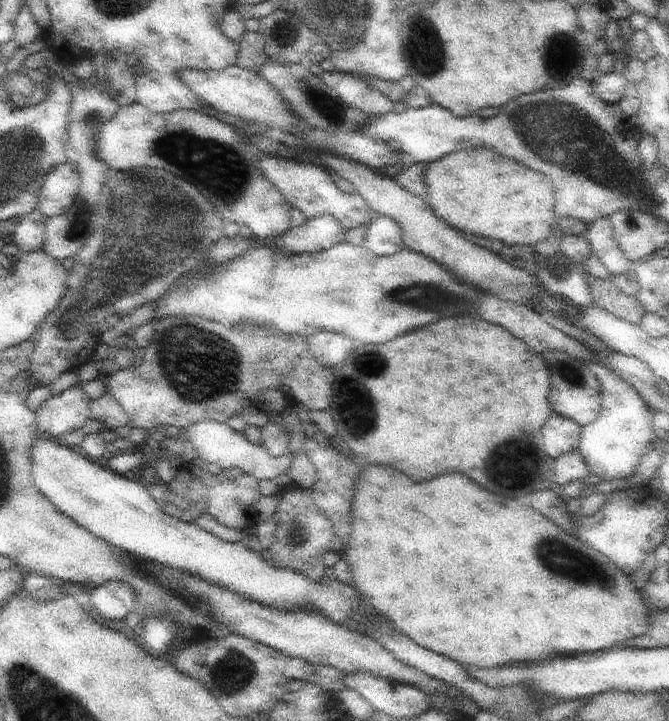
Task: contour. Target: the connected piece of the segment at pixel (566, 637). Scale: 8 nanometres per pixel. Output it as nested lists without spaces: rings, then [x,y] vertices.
[[[379,464],[362,467],[353,488],[351,502],[353,527],[350,538],[344,544],[343,559],[349,564],[353,581],[361,597],[378,614],[388,617],[394,626],[410,637],[417,645],[459,661],[462,666],[493,667],[510,663],[545,661],[557,656],[596,652],[624,646],[628,639],[646,632],[649,617],[647,606],[642,604],[640,592],[630,582],[629,576],[605,554],[578,540],[554,524],[546,515],[540,514],[532,505],[512,498],[504,498],[482,490],[477,482],[464,474],[444,474],[440,478],[416,484],[406,474]]]

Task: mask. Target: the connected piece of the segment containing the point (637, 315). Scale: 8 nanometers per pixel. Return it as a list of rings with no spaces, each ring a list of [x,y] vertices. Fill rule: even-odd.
[[[591,275],[591,296],[596,305],[636,326],[643,321],[647,310],[637,297],[630,296],[615,283],[614,278],[595,278]]]

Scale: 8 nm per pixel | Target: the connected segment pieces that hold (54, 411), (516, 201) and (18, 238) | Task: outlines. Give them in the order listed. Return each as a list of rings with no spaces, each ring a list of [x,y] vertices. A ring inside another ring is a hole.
[[[78,385],[57,395],[52,395],[35,412],[40,432],[48,432],[54,438],[61,438],[89,420],[92,399]]]
[[[486,147],[460,149],[429,163],[425,170],[427,198],[432,210],[454,230],[478,234],[507,245],[535,246],[548,238],[555,216],[555,192],[550,178]]]
[[[38,209],[31,210],[19,220],[13,238],[22,254],[40,252],[45,247],[47,220]]]

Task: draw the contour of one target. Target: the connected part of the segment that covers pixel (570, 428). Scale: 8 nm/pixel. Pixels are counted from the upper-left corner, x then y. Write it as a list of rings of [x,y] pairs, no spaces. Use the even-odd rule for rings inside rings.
[[[553,412],[542,429],[547,456],[556,459],[578,449],[581,432],[581,426],[577,422]]]

